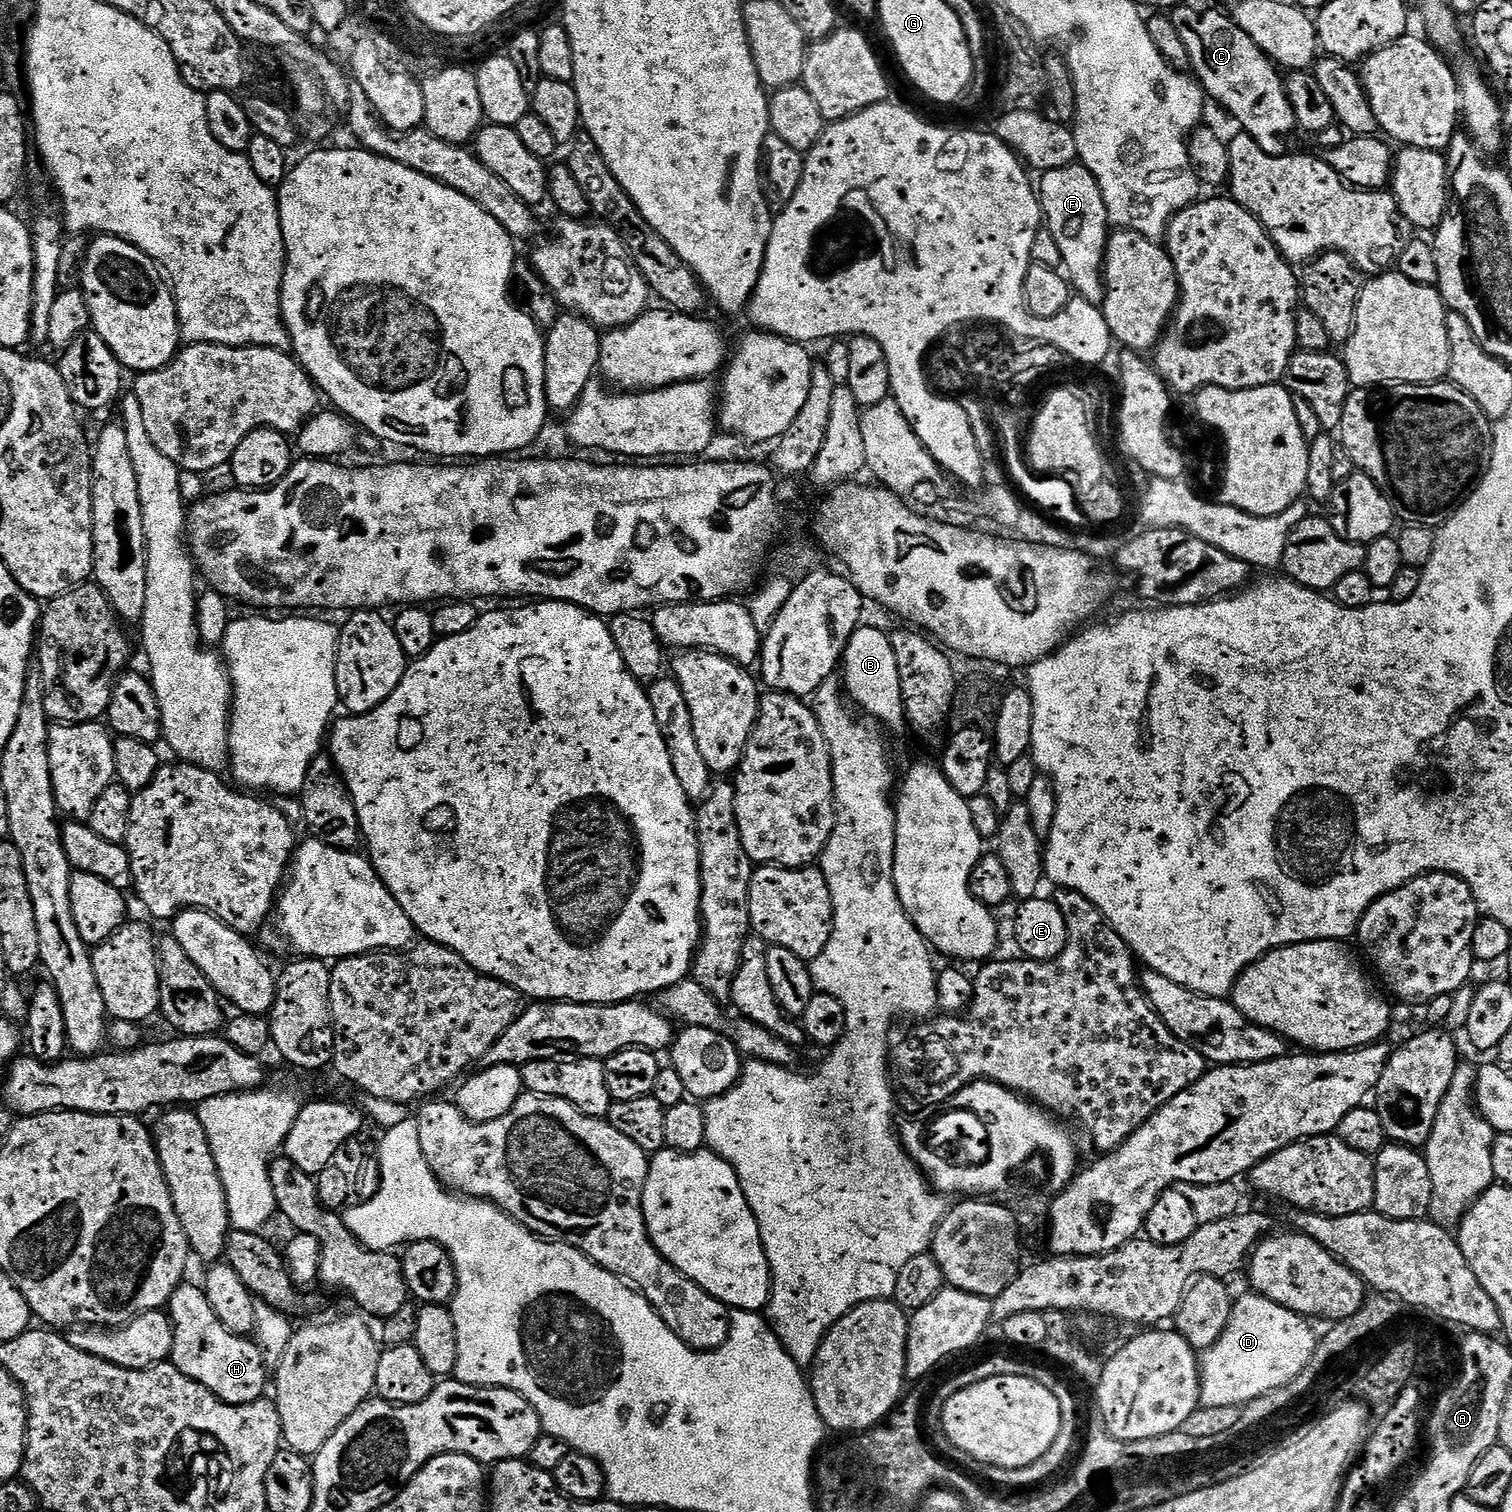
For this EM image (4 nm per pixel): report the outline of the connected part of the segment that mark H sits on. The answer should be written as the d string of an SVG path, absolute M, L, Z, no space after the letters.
M185 1282L176 1289L174 1295L168 1299L166 1311L172 1317L172 1329L174 1330L174 1346L170 1363L174 1365L186 1378L201 1384L206 1390L210 1390L220 1400L227 1404L253 1404L265 1395L270 1388L270 1368L265 1363L263 1354L255 1339L238 1334L230 1334L222 1322L218 1322L218 1314L214 1314L214 1306L206 1298L203 1287L199 1283Z

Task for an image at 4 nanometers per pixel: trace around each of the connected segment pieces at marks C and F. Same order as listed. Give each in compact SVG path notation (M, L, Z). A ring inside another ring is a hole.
M1187 4L1173 9L1171 20L1189 54L1191 71L1202 89L1243 127L1243 133L1254 138L1259 148L1271 156L1283 153L1282 140L1296 128L1293 107L1286 98L1284 79L1257 43L1227 13L1208 10L1202 13Z
M1078 162L1045 172L1039 180L1038 195L1042 216L1045 225L1057 239L1058 248L1062 252L1062 266L1069 278L1069 284L1080 298L1101 307L1105 298L1104 254L1110 235L1108 211L1101 188L1088 168Z

